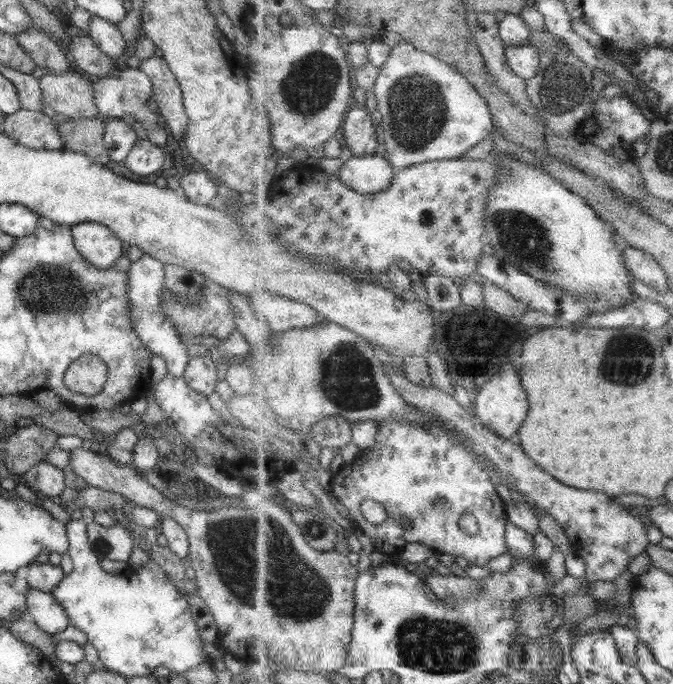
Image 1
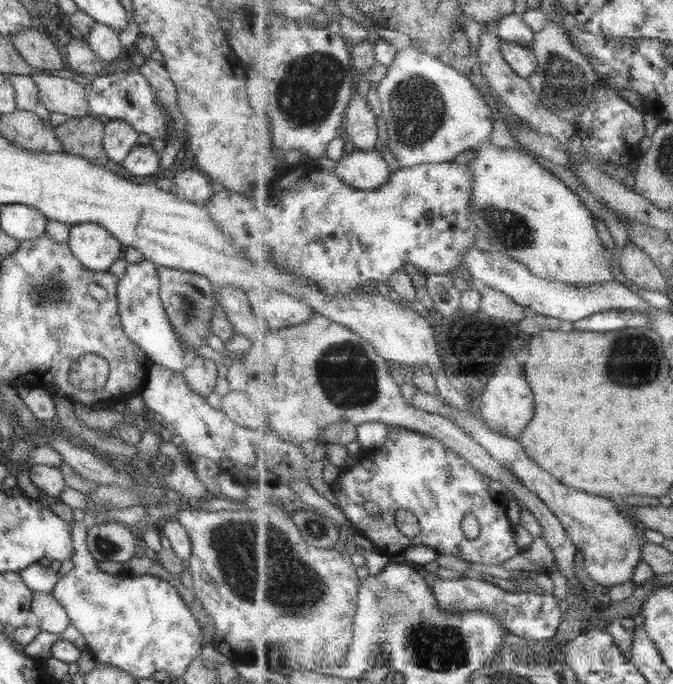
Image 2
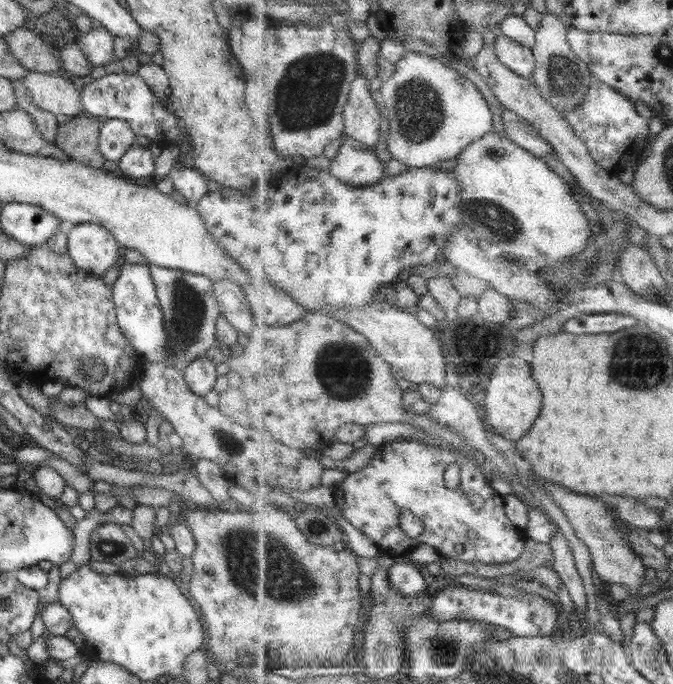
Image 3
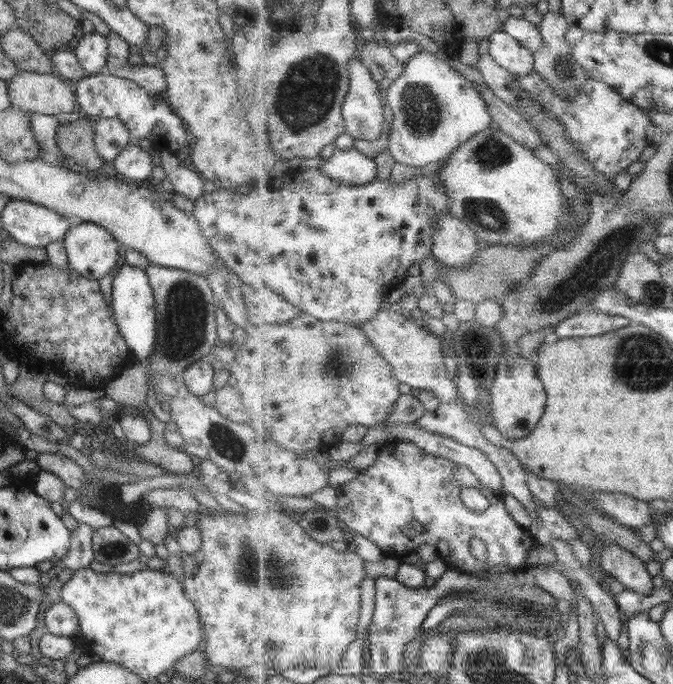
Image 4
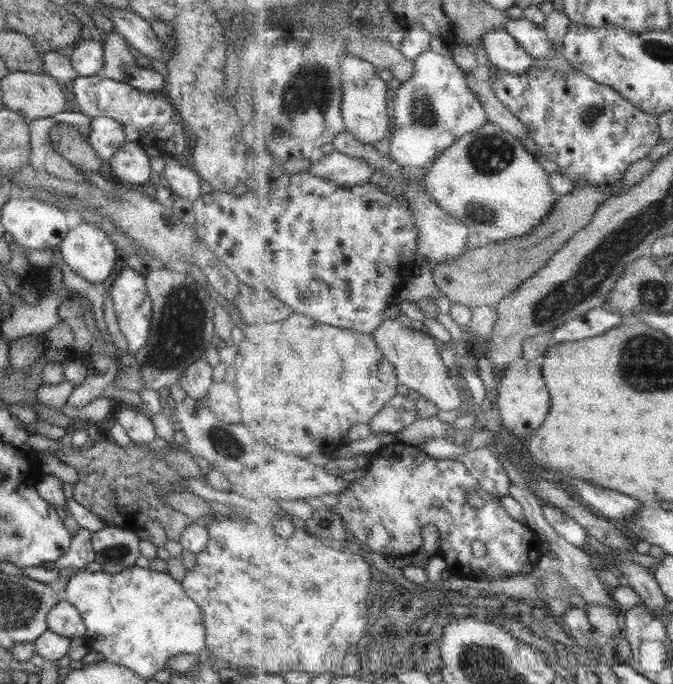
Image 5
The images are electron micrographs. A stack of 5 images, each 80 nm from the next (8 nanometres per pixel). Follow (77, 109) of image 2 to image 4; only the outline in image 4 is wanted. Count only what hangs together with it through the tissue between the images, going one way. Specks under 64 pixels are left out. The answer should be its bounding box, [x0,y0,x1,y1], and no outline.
[6,71,75,116]

